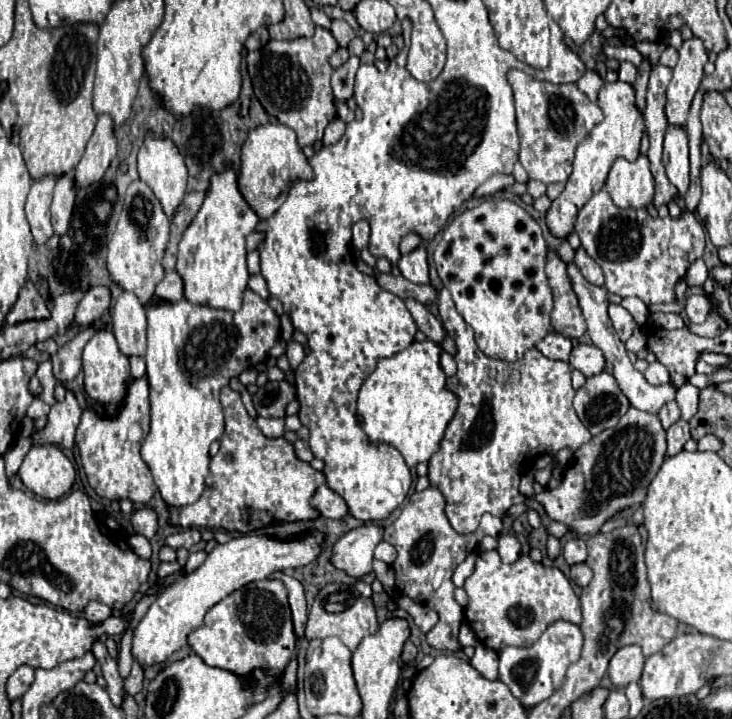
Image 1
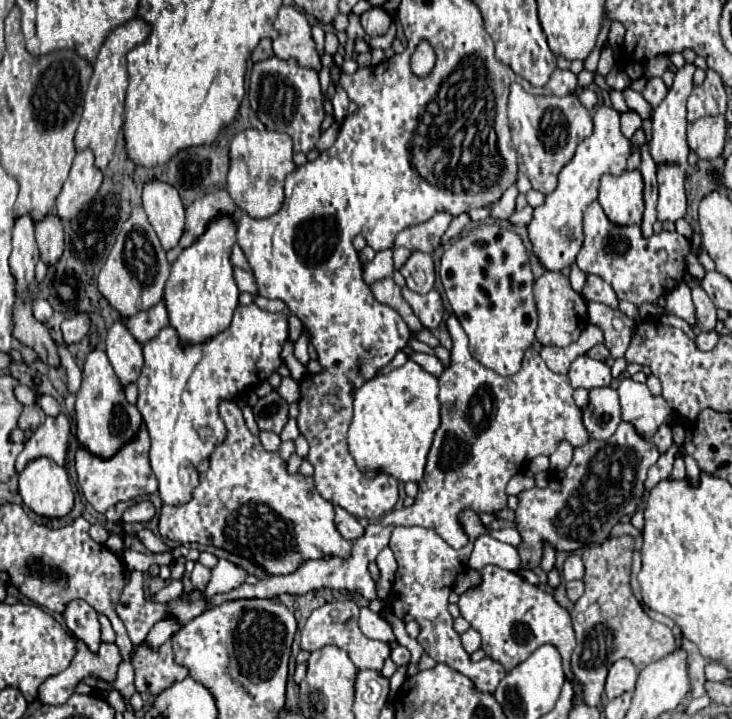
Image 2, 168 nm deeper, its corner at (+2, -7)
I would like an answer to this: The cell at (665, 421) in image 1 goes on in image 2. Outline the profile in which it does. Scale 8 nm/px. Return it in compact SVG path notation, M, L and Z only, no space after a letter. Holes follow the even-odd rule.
M661 425L657 429L657 433L651 437L651 441L659 447L659 453L665 453L671 447L671 443L673 443L673 431L671 431L671 427L669 425Z

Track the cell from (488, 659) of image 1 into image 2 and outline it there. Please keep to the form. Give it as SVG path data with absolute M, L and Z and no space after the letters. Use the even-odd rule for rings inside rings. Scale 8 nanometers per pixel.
M471 509L461 511L459 519L469 535L469 543L463 549L449 547L435 531L425 529L425 527L395 527L389 547L391 547L399 567L395 573L389 601L391 601L393 613L401 621L413 619L421 625L421 633L419 633L417 641L423 645L423 649L429 657L433 657L437 663L445 663L451 669L467 675L479 691L493 693L507 671L503 669L501 663L493 661L489 656L478 662L471 661L469 653L461 645L459 633L453 629L453 617L447 611L447 605L449 605L447 599L449 599L451 587L453 587L457 575L467 569L467 561L473 551L475 539L483 533L489 533L489 529L481 523L479 515Z

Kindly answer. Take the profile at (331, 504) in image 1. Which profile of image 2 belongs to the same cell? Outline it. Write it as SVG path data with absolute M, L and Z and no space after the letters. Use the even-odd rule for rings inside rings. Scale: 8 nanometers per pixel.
M335 505L335 525L339 529L339 533L347 539L347 541L353 541L357 537L363 535L363 525L357 521L357 517L353 517L351 513L347 513L343 507Z

